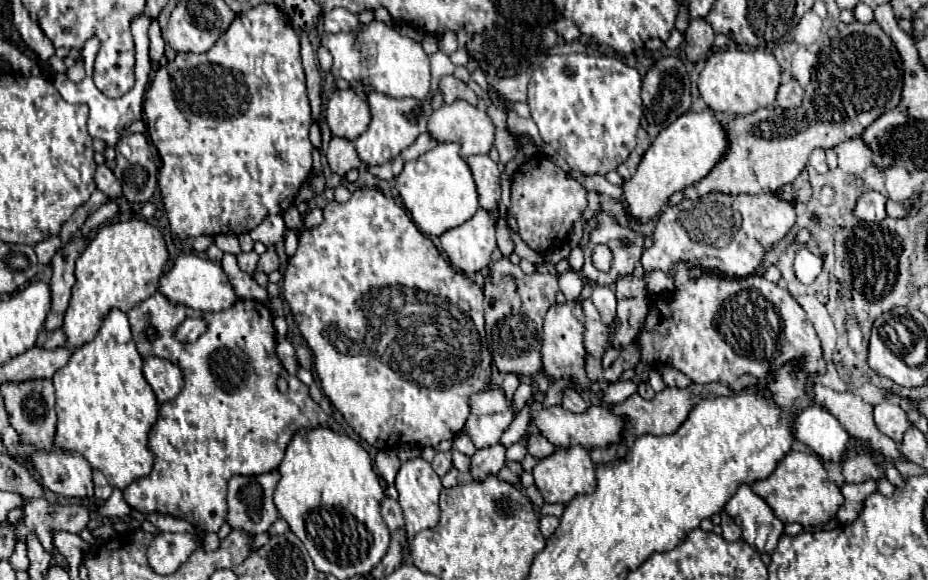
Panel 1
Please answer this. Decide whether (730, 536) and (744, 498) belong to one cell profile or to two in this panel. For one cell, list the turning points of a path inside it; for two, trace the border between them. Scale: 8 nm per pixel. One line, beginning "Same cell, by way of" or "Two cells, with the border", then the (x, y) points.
Two cells, with the border (723, 512), (725, 514), (728, 514), (733, 519), (733, 522), (735, 522), (735, 524), (737, 524), (737, 526), (741, 528), (742, 539)

